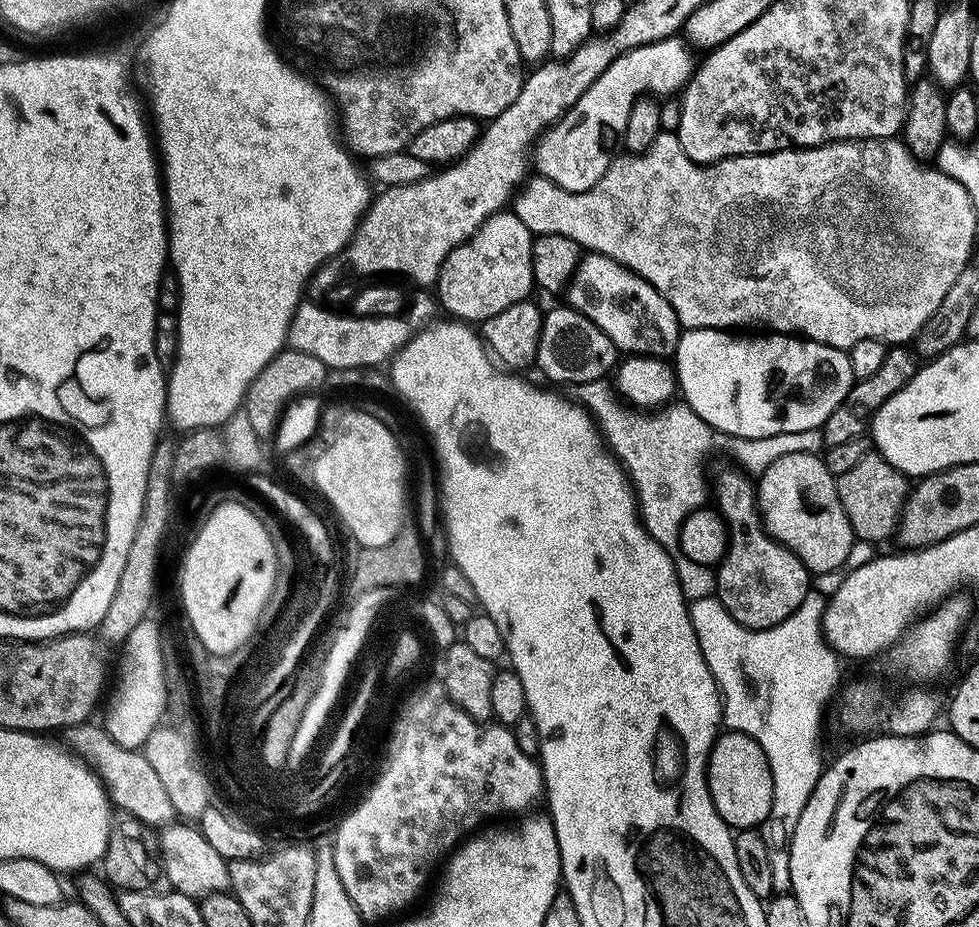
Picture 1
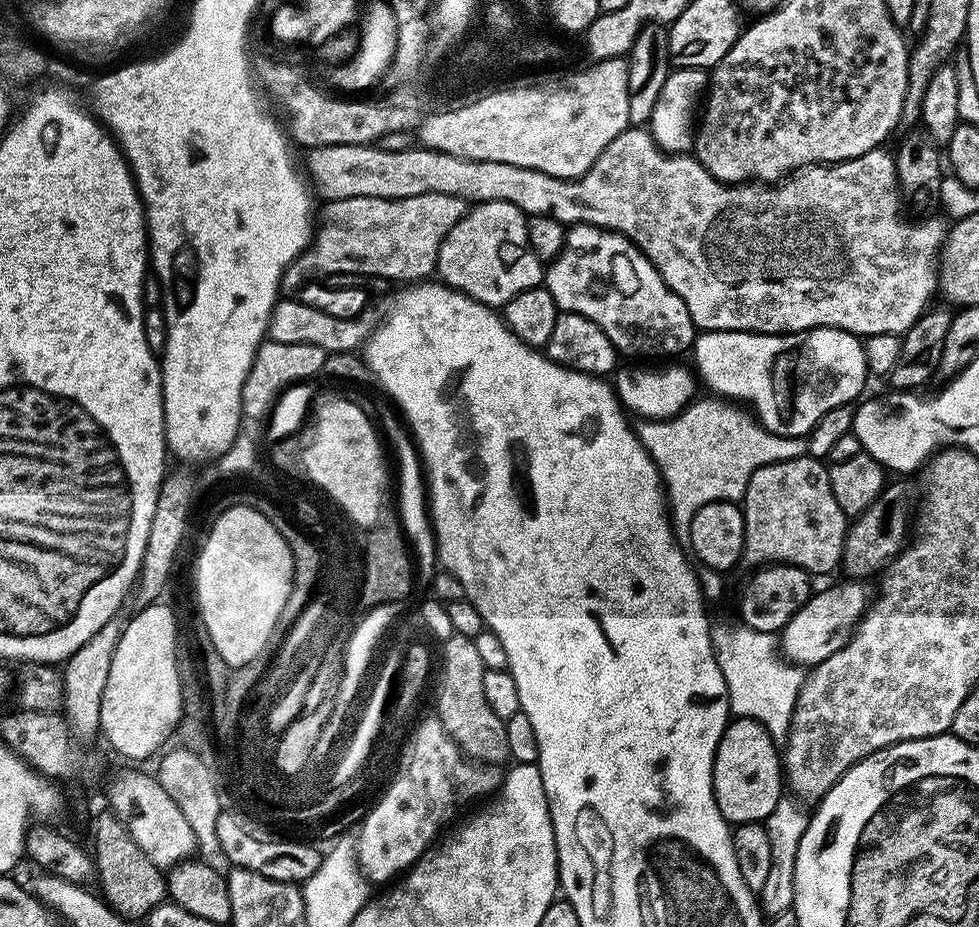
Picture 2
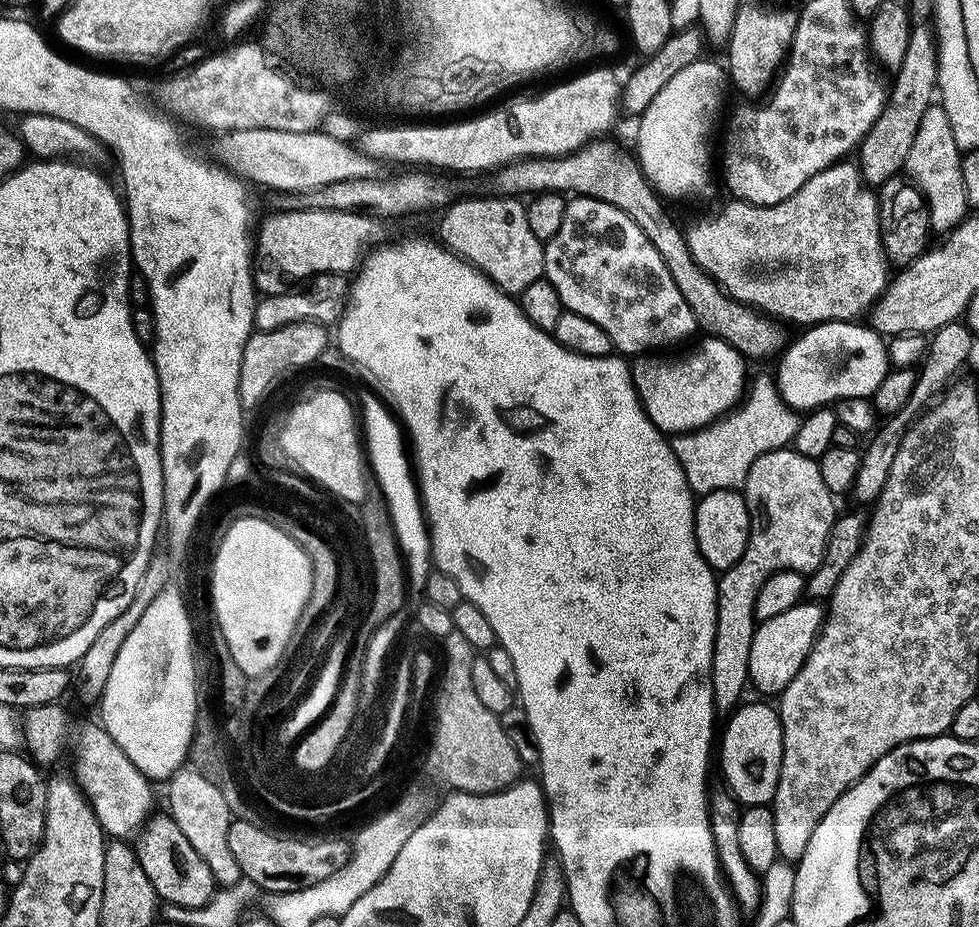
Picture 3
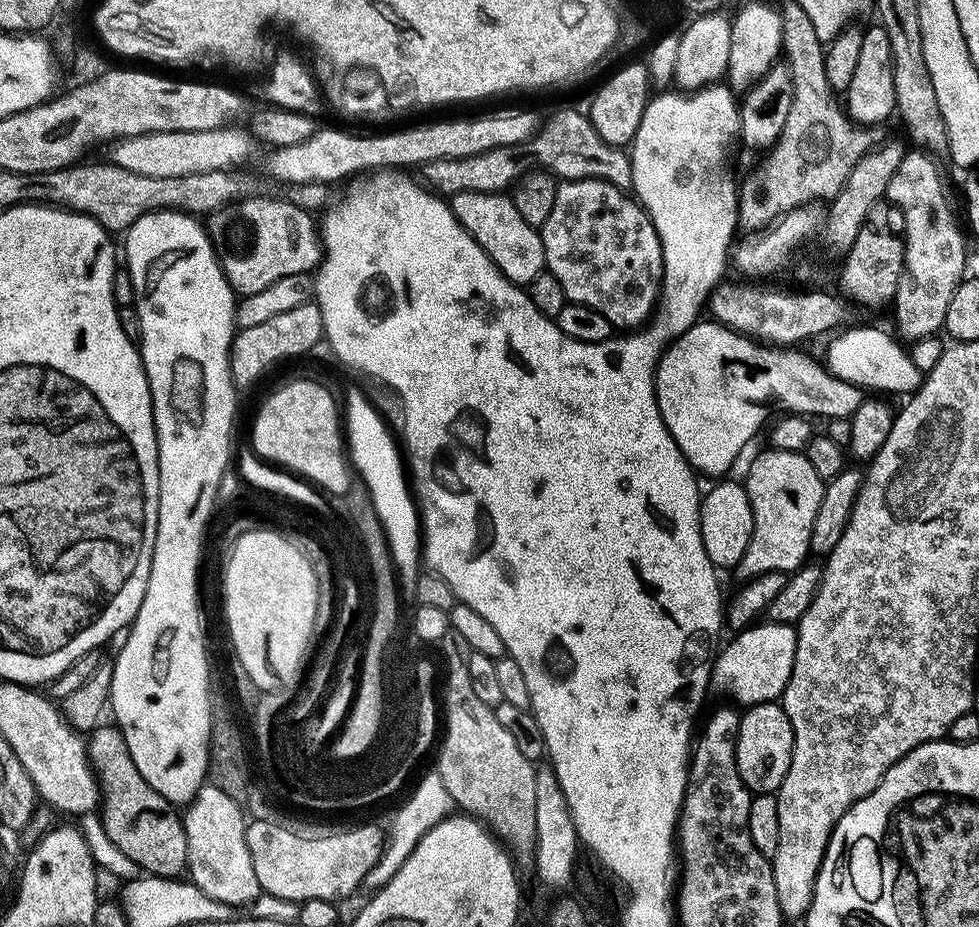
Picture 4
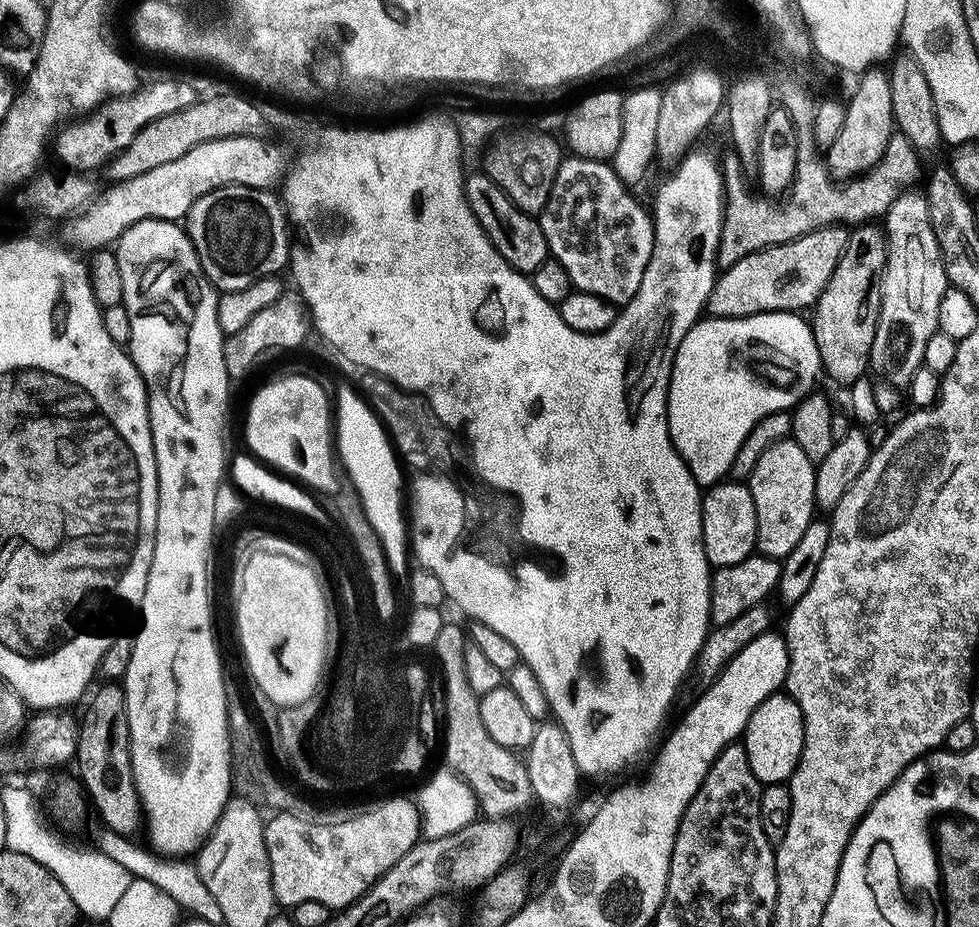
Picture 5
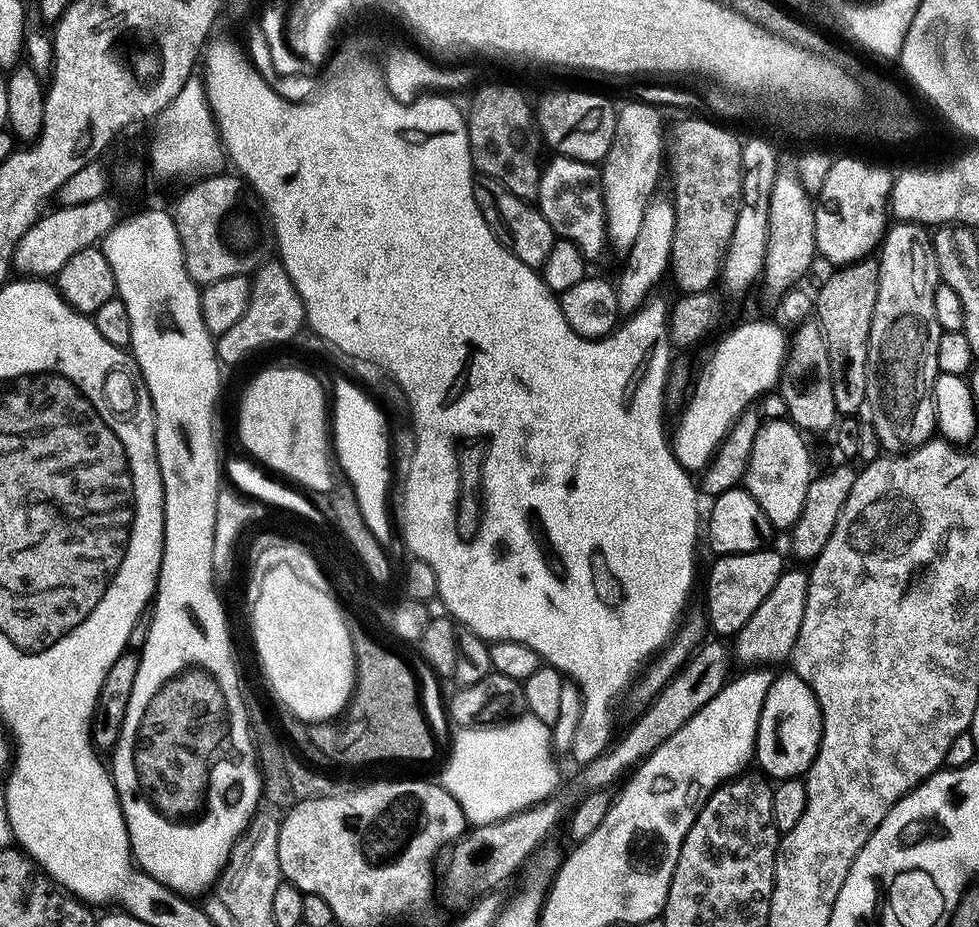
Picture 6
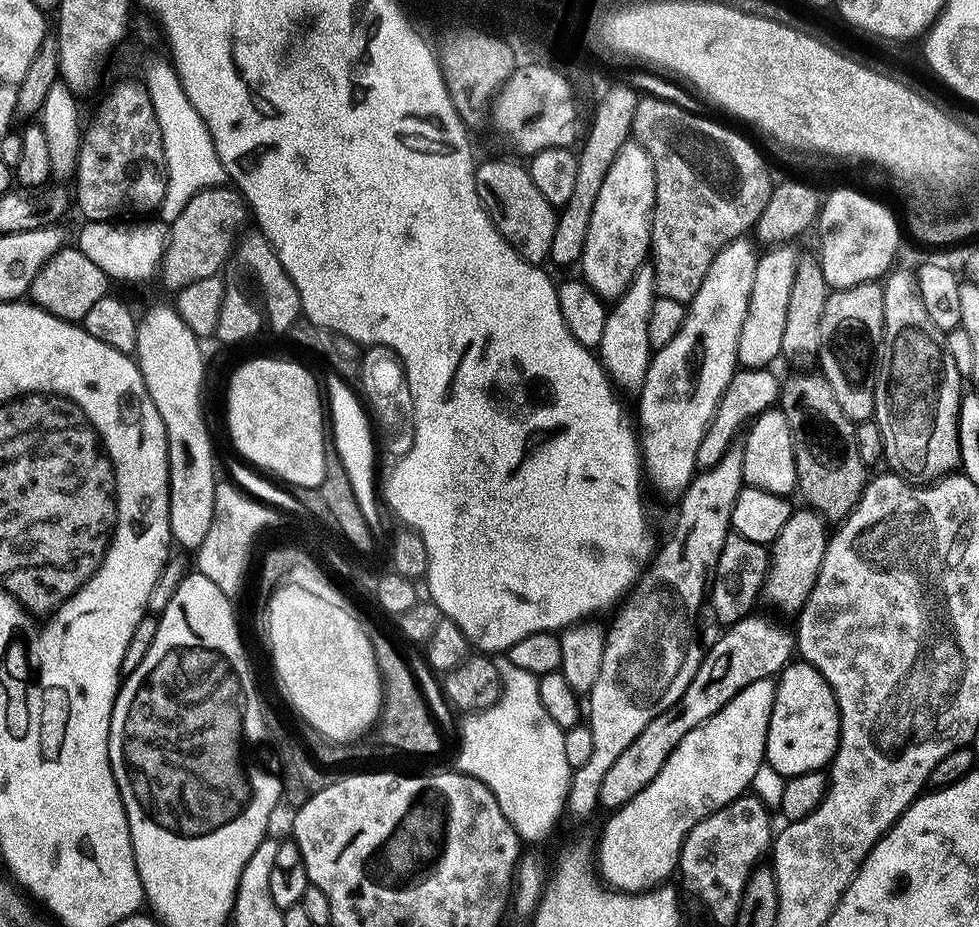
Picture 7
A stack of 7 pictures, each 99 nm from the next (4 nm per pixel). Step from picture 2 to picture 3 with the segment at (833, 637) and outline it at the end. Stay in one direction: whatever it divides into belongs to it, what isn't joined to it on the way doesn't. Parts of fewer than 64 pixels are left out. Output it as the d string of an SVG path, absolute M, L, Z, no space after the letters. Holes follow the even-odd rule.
M801 602L794 610L786 610L786 614L781 614L779 618L763 621L756 629L754 646L750 650L748 674L751 687L773 698L783 694L790 682L794 682L798 670L802 670L806 658L810 658L825 619L825 609L819 603Z

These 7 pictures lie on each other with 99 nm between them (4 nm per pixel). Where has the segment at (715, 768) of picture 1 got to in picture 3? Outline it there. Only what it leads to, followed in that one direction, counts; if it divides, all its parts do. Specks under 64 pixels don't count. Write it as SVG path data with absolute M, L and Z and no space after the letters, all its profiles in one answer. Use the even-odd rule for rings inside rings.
M748 704L731 713L724 741L718 744L720 772L724 775L723 787L732 793L736 803L744 808L762 808L776 798L782 774L784 757L784 731L780 713L768 704Z

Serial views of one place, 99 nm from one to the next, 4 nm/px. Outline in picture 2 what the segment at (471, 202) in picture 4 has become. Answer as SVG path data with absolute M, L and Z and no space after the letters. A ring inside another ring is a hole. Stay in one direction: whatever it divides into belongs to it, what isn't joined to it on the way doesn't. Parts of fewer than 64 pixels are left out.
M510 202L475 205L442 242L436 263L439 279L493 310L503 309L526 290L541 287L546 280L546 264L530 246L528 221L529 217Z

